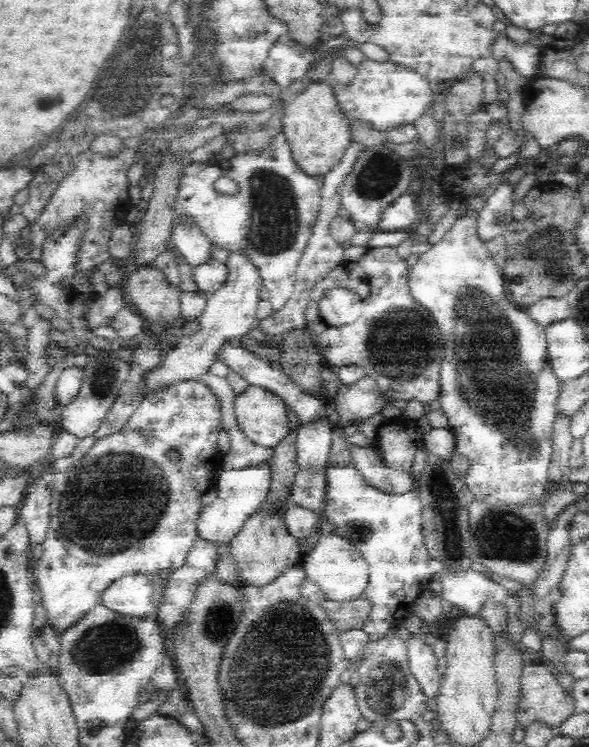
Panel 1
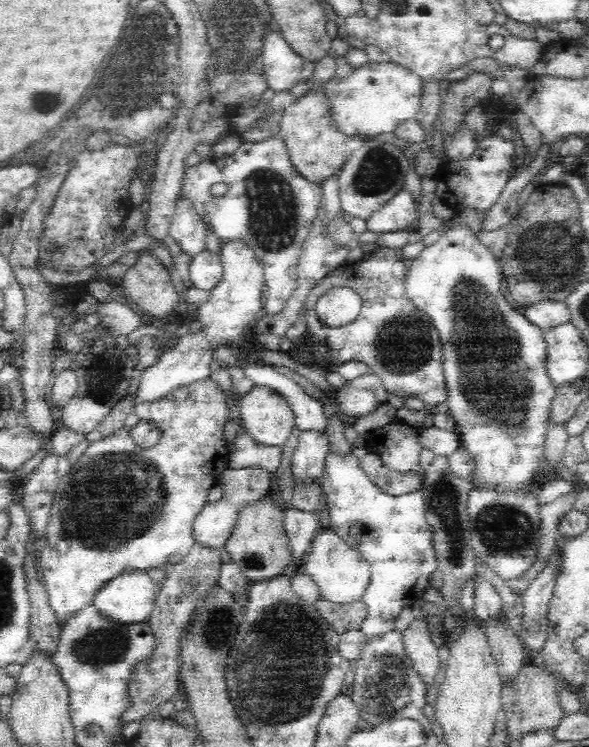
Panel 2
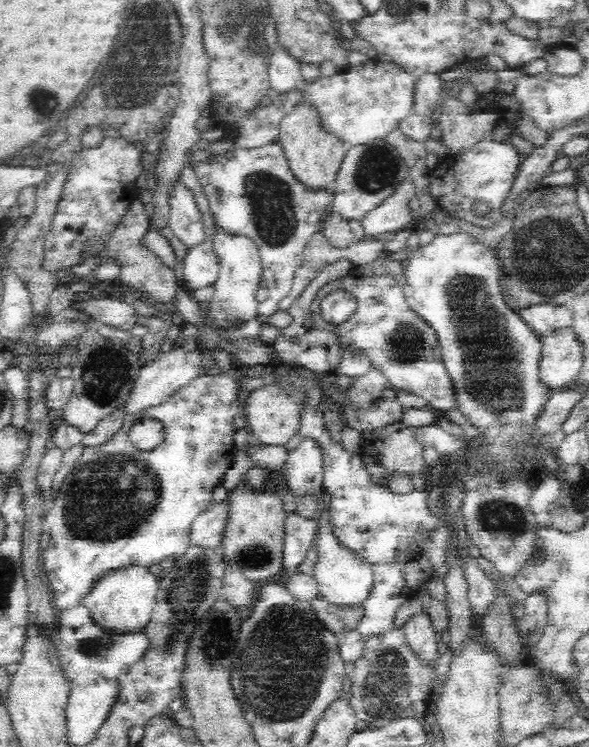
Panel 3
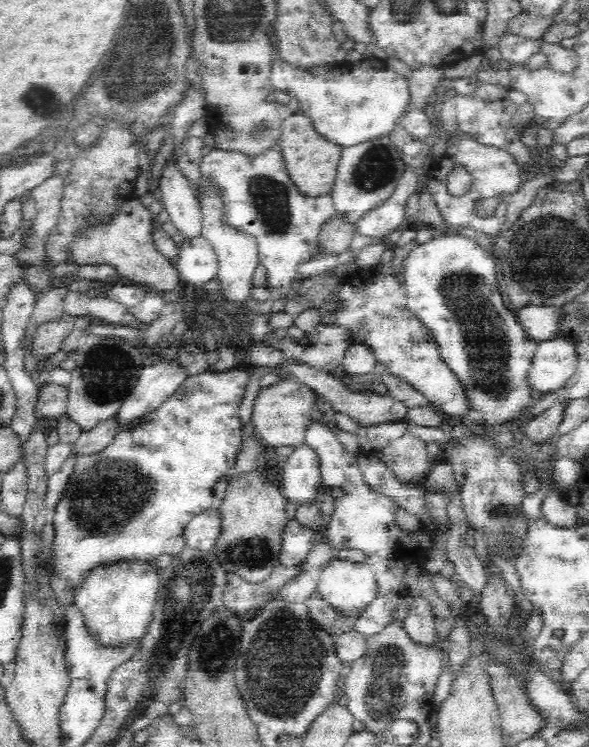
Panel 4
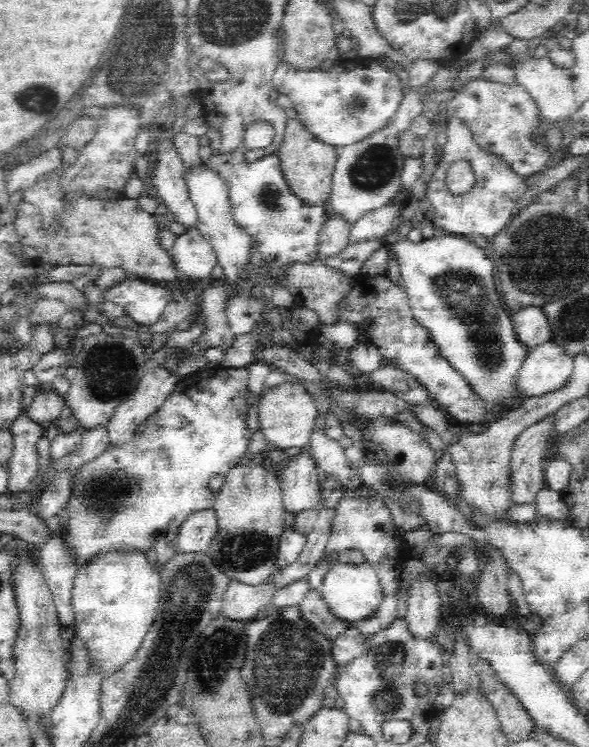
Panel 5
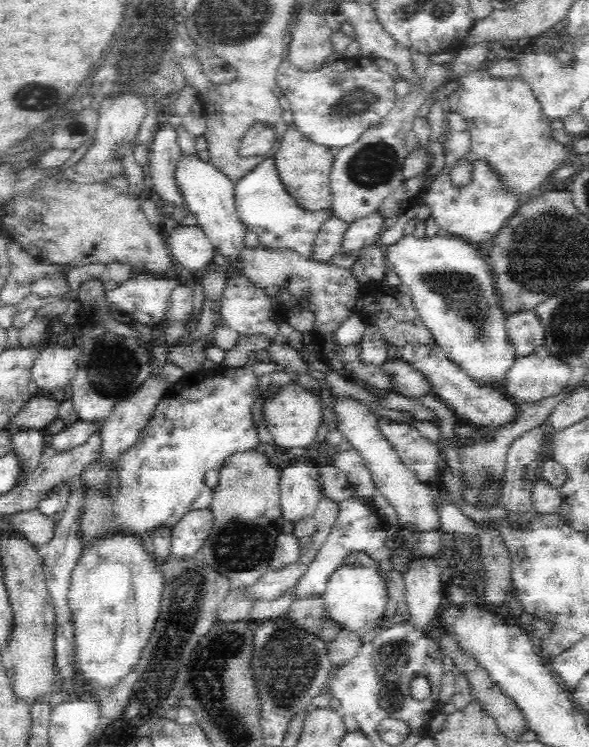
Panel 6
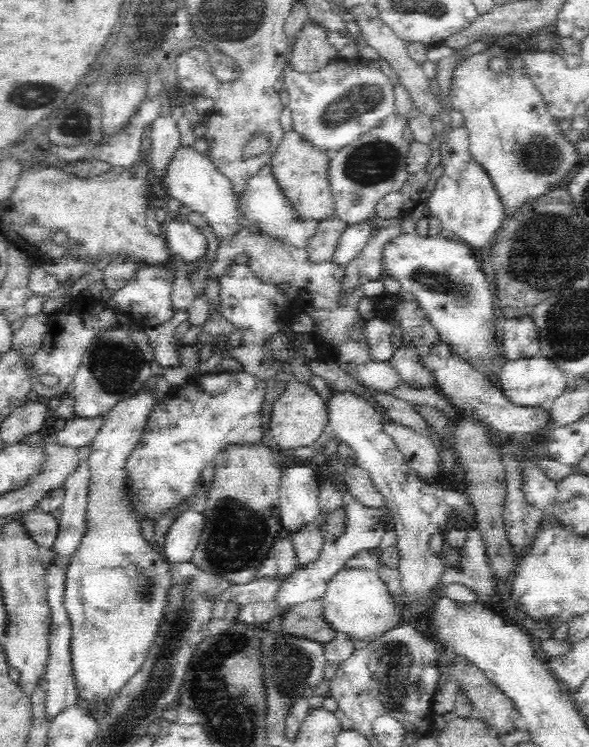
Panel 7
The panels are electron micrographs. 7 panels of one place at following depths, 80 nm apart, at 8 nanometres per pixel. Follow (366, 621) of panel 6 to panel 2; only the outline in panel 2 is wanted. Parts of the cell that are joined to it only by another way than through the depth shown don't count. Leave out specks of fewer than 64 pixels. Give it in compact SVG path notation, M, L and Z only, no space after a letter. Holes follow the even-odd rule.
M320 529L314 537L308 560L301 570L308 573L318 585L322 599L334 604L350 604L366 592L371 580L370 565L363 559L360 550L346 544L332 529Z

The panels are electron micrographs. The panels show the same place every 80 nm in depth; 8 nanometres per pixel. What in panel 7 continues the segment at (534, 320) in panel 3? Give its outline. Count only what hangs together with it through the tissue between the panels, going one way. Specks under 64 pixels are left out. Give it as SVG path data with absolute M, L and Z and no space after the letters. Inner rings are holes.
M530 316L513 320L500 319L498 341L506 361L541 356L538 332Z

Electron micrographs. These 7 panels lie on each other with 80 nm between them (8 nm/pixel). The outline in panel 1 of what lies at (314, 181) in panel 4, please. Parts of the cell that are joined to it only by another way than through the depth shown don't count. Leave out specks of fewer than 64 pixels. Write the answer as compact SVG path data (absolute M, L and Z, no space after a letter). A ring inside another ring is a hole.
M326 81L300 90L284 106L281 119L281 131L288 141L293 161L308 176L328 174L330 168L342 160L346 148L352 143L351 125L339 111L333 90Z

